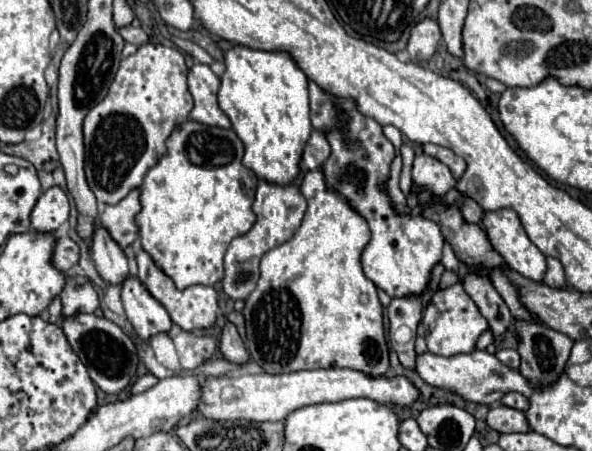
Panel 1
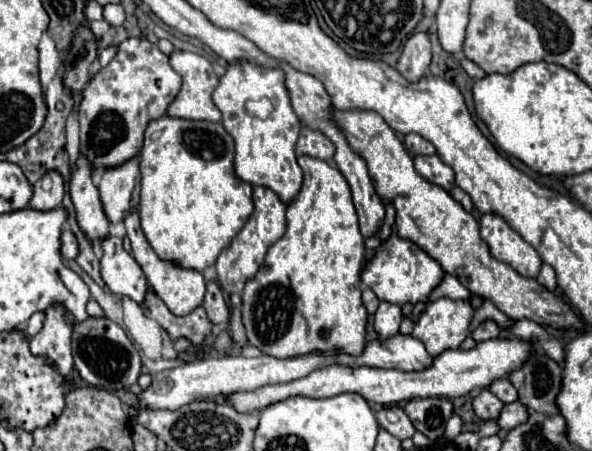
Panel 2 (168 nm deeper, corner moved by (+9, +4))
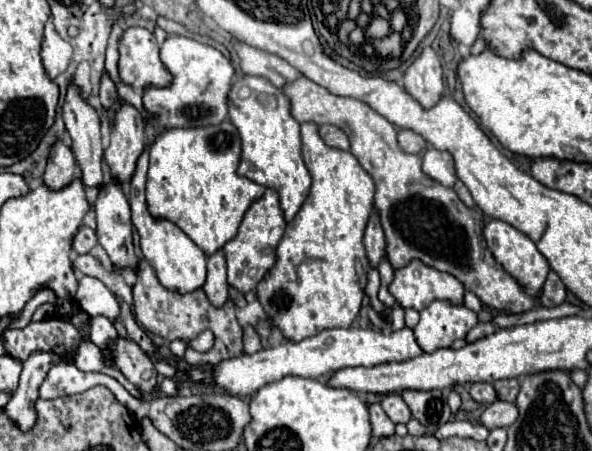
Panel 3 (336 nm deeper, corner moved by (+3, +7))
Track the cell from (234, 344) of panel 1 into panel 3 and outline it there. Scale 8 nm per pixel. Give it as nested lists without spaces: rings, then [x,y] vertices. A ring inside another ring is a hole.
[[[218,250],[208,256],[208,276],[204,282],[204,292],[208,300],[220,308],[228,300],[228,282],[226,282],[226,260],[224,252]]]

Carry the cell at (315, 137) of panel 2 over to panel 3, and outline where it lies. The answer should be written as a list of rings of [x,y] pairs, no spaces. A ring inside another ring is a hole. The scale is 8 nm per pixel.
[[[332,124],[320,126],[320,136],[322,136],[322,140],[324,140],[328,146],[342,148],[342,150],[348,150],[348,148],[350,148],[350,142],[348,142],[346,132],[344,132],[342,128],[338,128],[338,126],[332,126]]]

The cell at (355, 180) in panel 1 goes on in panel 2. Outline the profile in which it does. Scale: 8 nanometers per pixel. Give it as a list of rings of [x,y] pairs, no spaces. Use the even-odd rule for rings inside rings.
[[[392,233],[376,247],[372,259],[364,263],[364,269],[360,273],[362,281],[376,293],[380,301],[388,301],[396,305],[424,301],[430,295],[430,291],[440,283],[442,275],[444,271],[436,259],[432,259],[410,239],[402,239],[396,233]]]

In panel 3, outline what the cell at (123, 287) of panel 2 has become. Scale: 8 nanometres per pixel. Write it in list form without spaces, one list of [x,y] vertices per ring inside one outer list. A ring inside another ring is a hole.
[[[110,180],[98,188],[94,210],[98,220],[98,242],[108,252],[112,264],[116,268],[130,266],[136,270],[140,258],[134,254],[130,206],[120,182]]]

